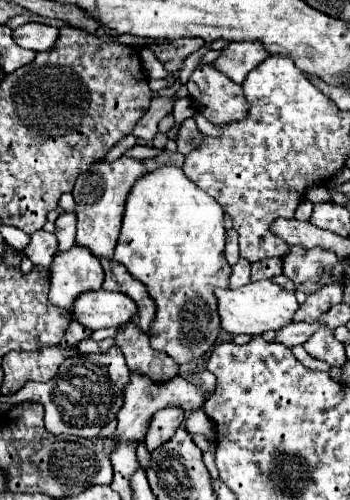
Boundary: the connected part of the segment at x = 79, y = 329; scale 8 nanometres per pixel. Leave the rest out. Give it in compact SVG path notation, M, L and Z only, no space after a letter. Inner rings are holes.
M70 319L70 329L64 333L60 345L62 345L62 347L70 347L70 345L74 345L74 343L80 343L80 341L86 339L86 337L88 337L86 327L84 327L82 323L78 323L76 319Z

